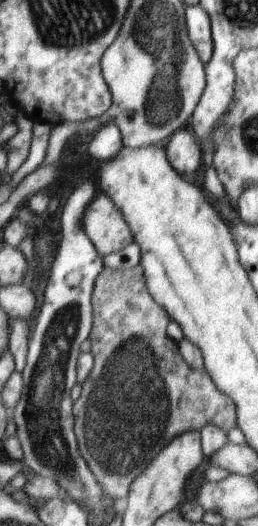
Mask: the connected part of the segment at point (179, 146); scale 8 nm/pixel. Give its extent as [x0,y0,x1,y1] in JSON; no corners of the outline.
[164,128,202,174]

